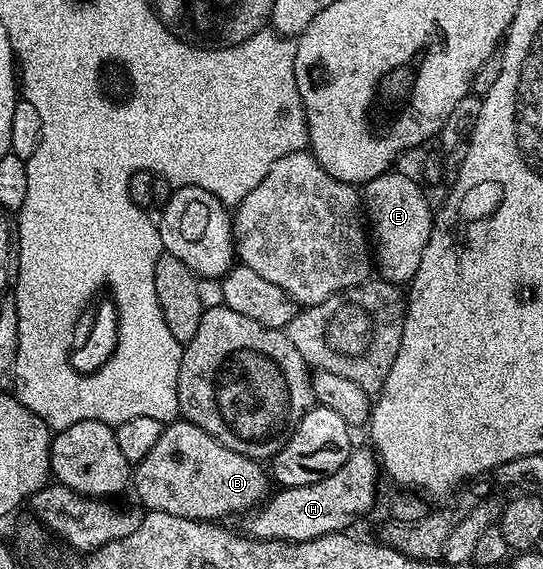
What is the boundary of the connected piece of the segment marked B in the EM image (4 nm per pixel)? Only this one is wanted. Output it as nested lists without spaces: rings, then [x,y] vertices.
[[[174,421],[163,426],[152,453],[133,468],[132,491],[133,487],[147,512],[222,521],[225,515],[253,512],[267,498],[272,483],[259,460],[228,449],[196,425]]]

